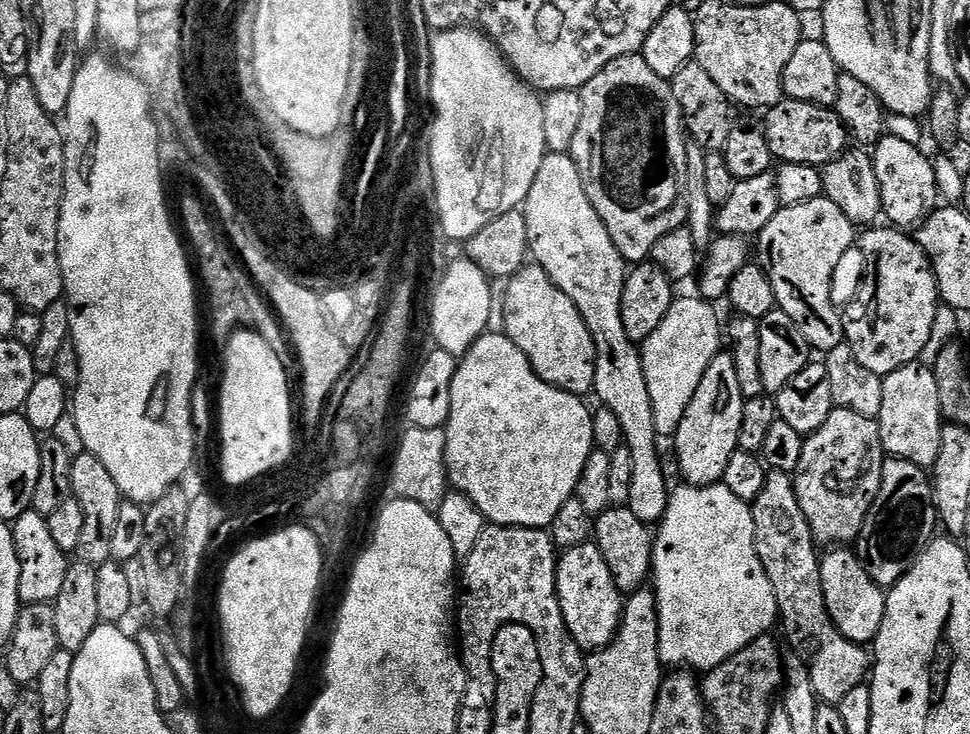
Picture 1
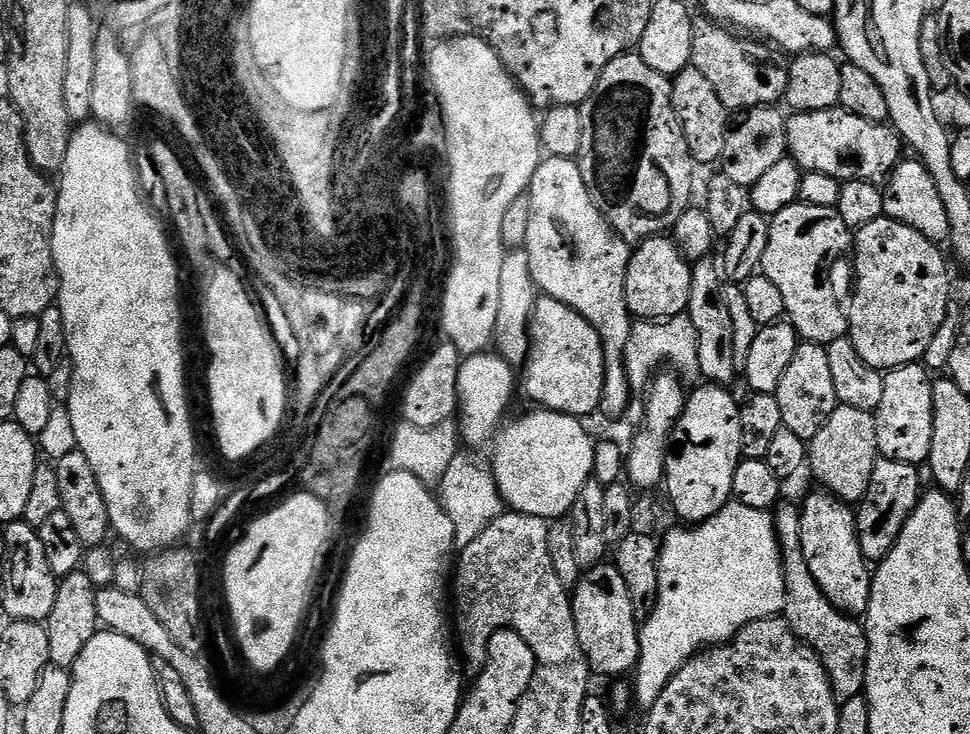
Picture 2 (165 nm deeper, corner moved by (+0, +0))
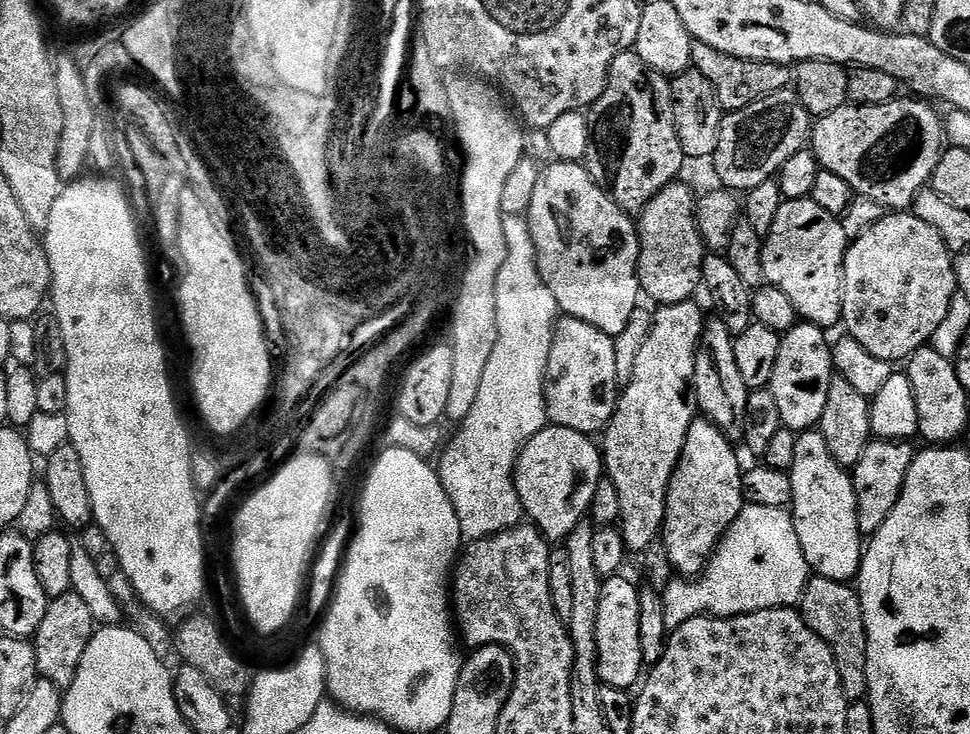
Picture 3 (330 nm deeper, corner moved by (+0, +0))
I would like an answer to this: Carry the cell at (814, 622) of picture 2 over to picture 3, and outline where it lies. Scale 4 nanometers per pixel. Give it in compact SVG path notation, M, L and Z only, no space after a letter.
M813 575L804 588L798 611L806 626L830 646L838 662L838 674L842 674L842 686L849 702L860 702L867 697L866 678L866 626L860 605L860 593L851 583L834 582L830 578Z

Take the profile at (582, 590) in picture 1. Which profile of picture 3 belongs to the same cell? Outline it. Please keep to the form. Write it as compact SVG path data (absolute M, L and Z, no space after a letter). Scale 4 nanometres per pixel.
M624 574L604 580L602 602L598 602L598 674L601 684L632 690L641 683L646 665L642 658L642 642L638 638L639 609L640 588L632 585Z

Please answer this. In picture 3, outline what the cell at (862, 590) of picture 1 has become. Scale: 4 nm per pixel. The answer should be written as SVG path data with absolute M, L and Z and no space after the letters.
M813 430L797 435L794 446L794 466L790 475L792 477L792 502L790 505L792 521L809 569L815 575L830 578L834 582L855 581L860 574L860 559L864 557L866 544L858 526L858 502L849 469L842 467L832 457L830 446L826 446L826 438L822 438L822 434L818 430Z

